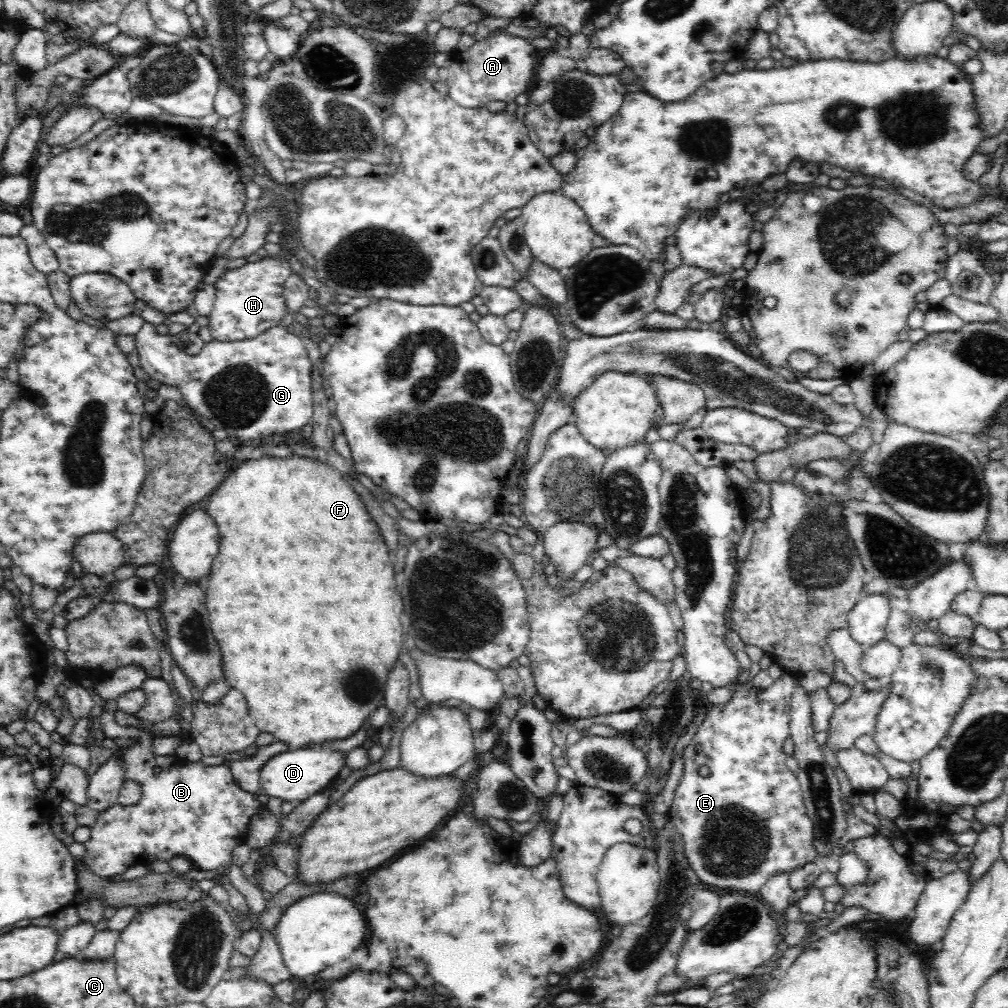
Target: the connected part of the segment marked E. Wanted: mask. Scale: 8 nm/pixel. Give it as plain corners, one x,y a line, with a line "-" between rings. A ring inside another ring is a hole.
783,672
762,693
750,690
747,684
734,682
729,685
734,692
730,703
713,706
698,726
696,736
683,750
683,776
668,814
682,834
684,855
692,871
707,888
721,893
740,891
756,895
771,876
780,871
793,871
816,858
814,826
806,813
798,777
786,767
787,755
783,752
784,742
791,732
787,708
797,683
797,676
788,672
-
694,747
702,747
702,750
694,752
-
702,766
710,769
707,778
697,772

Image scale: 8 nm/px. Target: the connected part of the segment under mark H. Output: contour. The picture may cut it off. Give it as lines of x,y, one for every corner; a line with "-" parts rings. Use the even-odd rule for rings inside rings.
267,256
259,262
244,264
237,270
226,271
216,280
216,298
209,318
212,339
218,342
252,340
269,328
280,325
287,313
284,303
284,284
293,273
286,259

